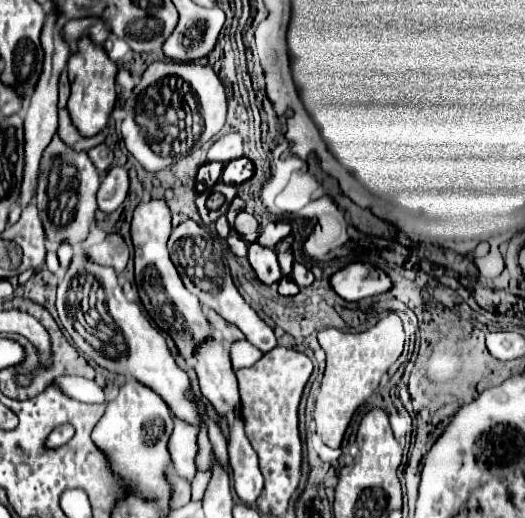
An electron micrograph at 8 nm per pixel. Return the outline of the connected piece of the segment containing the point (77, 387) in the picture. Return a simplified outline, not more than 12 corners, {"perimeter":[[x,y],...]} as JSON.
{"perimeter":[[79,375],[55,377],[49,385],[83,403],[103,403],[103,389]]}

